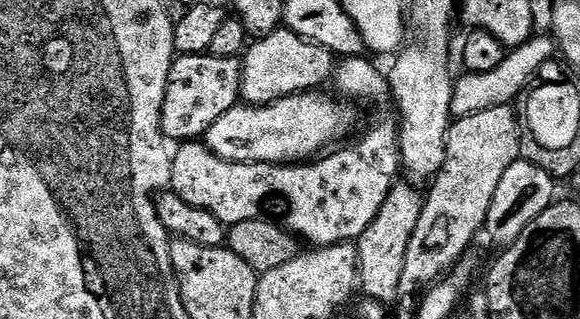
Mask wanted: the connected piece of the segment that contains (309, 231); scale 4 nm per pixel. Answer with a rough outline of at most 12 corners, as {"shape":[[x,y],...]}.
{"shape":[[397,118],[307,163],[172,155],[170,189],[226,227],[352,243],[401,176]]}

